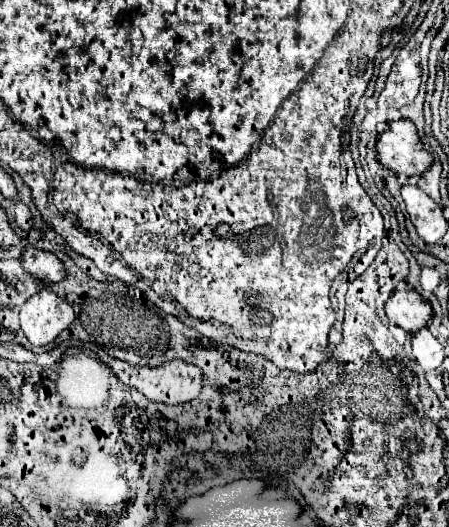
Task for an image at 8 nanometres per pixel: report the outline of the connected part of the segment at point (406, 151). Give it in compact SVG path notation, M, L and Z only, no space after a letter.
M409 119L387 123L387 129L377 139L377 155L381 165L397 175L421 175L433 163Z

